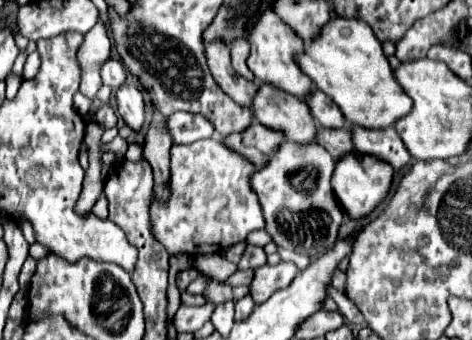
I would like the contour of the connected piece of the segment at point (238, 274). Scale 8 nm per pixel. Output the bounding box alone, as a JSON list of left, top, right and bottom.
[226,270,254,286]

